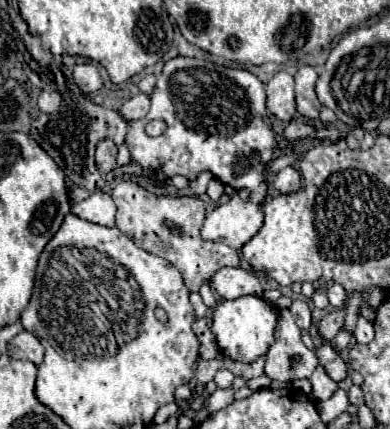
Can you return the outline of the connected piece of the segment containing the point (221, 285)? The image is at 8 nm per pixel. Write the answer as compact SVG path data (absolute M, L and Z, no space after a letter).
M223 267L211 277L211 287L223 299L235 299L243 295L263 295L263 287L259 279L243 267Z

